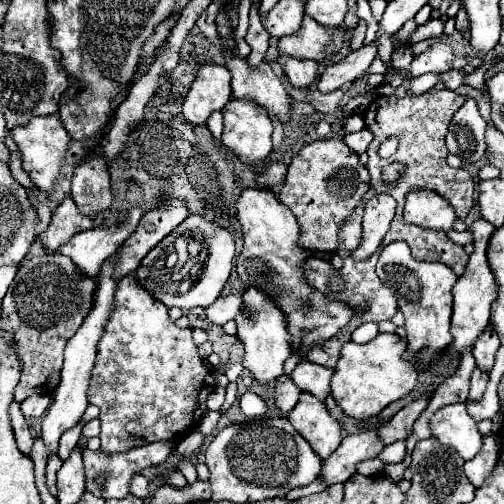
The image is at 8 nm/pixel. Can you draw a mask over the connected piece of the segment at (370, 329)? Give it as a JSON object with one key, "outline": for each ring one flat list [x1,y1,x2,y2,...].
{"outline":[[367,322,367,324,361,324,355,332,353,332,353,340,359,340,359,342,369,342,373,340,375,336,379,334,379,326,375,322]]}

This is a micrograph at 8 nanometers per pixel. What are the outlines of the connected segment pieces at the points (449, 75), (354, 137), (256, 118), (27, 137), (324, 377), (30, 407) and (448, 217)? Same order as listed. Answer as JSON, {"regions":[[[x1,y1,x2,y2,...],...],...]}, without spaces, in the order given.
{"regions":[[[449,70,449,72,441,74,441,80,445,82,447,88,459,88,459,86,463,86,465,78,467,78,467,74,463,70]],[[367,128,359,130,359,132,353,132,353,134,345,134,345,144,355,152,355,154,363,154,369,146,369,142,373,140,371,132,367,132]],[[231,100,223,108,223,144,243,162,261,164,271,154,273,124,251,100]],[[57,114,39,116,39,118,31,120,27,126,11,130,11,136,13,136,15,144,19,146,21,160,23,160,23,170,29,174,31,182,39,190,45,190,47,194,53,194,53,186,59,178,61,166,63,166,65,156,67,156,67,146,69,146,69,134,63,128,59,116]],[[299,362,299,364,295,366,295,370,291,372,291,378,295,378,295,384,297,384,303,392,311,392,317,400,325,402,327,396,331,394,331,388,329,388,331,374,333,374,333,370,323,368,323,366,319,366,319,364]],[[35,394,29,396,27,400,21,402,21,412,25,418,39,418,47,412,47,408,51,406,51,398,45,394]],[[413,190,407,194,403,218,409,224,435,232,451,232,457,220,455,210,433,190]]]}

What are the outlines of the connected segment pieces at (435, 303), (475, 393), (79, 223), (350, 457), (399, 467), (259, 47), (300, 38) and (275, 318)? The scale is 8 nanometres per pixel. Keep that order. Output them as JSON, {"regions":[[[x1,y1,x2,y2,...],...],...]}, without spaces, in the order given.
{"regions":[[[393,242,383,248,377,262,377,276,397,296,399,310,405,314,405,330,409,344,407,358,413,358,419,364,429,364,437,360,439,352,453,342,453,336,449,332,451,306,453,306,451,290,459,276,441,262,415,260,407,244,403,242]],[[479,368,473,370,473,376,471,376,471,390,469,390,469,402,479,402,481,396,485,394,485,388,487,388,487,380,489,380,489,374,485,372,479,372]],[[67,196,53,212,51,224,49,228,39,236,43,248,47,250,47,254,55,254,63,244,67,244,75,234,83,232,83,230,91,230,93,228,93,220,83,216,75,202]],[[379,428,349,434,343,438,341,446,323,462,321,478,327,484,345,482,351,478,351,474,355,474,359,462,379,456,383,448,385,444,379,438]],[[406,454,403,461,396,464,386,464,384,466,384,474,388,478,391,478,394,482,398,483,403,479,403,473,405,468,407,468,412,460,411,454]],[[253,4,251,6,251,24,249,24,249,32,247,32,245,40,251,46,251,54,249,54,247,62,249,62,249,66,257,68,263,62,265,52,267,52,267,46,269,46,269,32,261,24,259,4]],[[305,16,301,30,295,36,279,38,279,54,291,56,297,60,315,60,325,62,333,58,349,40,349,32,339,28,323,28]],[[247,288,243,292,245,304,243,304,243,314,235,318,237,322,237,338,243,344,243,368,251,372,251,376,259,384,269,384,271,380,277,380,283,376,283,364,291,356,291,346,287,340,287,330,283,328,283,312,267,300,257,288]]]}

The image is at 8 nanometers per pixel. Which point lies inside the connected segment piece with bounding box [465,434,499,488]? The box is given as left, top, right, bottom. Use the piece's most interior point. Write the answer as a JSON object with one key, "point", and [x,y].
{"point":[477,471]}

